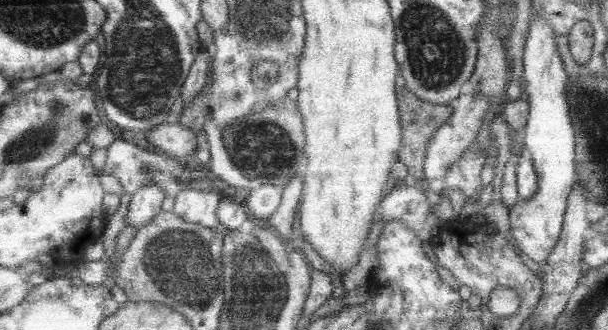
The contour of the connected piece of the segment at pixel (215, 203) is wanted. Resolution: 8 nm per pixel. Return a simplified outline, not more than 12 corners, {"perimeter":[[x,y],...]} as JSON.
{"perimeter":[[204,185],[184,189],[173,213],[187,223],[229,234],[217,219],[223,199]]}

